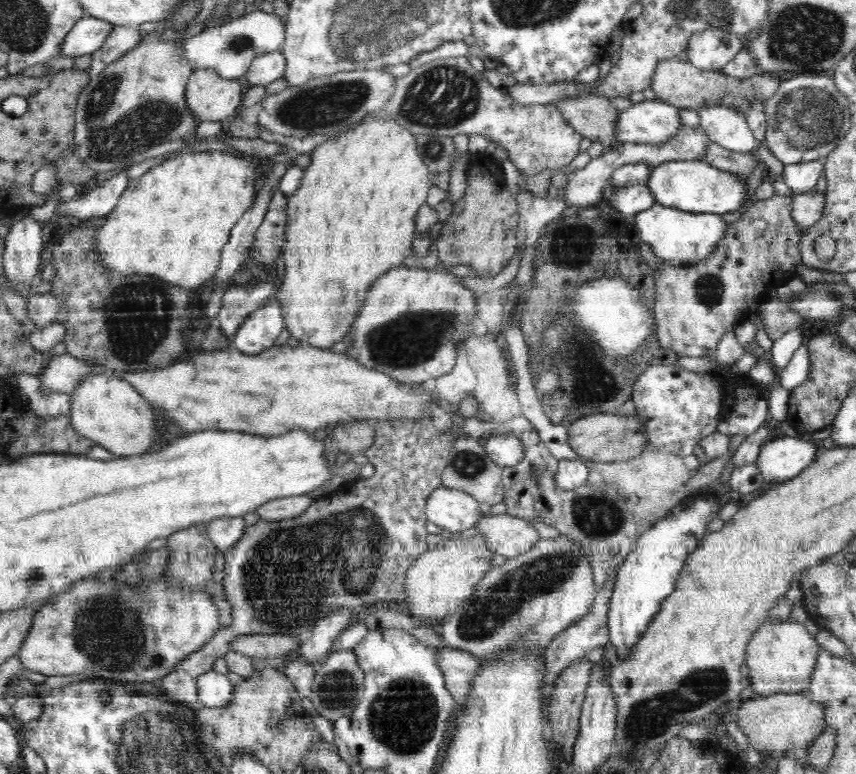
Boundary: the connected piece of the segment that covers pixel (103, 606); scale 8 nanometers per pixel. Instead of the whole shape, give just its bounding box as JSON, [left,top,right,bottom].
[17,576,218,682]

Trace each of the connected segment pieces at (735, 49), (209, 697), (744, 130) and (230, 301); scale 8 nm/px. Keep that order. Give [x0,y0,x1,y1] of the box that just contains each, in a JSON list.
[[687,27,744,71],[196,670,234,707],[699,107,757,153],[216,283,276,342]]

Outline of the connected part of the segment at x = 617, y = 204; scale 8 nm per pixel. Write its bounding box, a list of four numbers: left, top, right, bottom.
[606,185,655,215]

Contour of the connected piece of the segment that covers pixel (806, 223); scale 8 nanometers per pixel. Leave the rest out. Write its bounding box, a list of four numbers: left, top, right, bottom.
[793,188,825,236]

